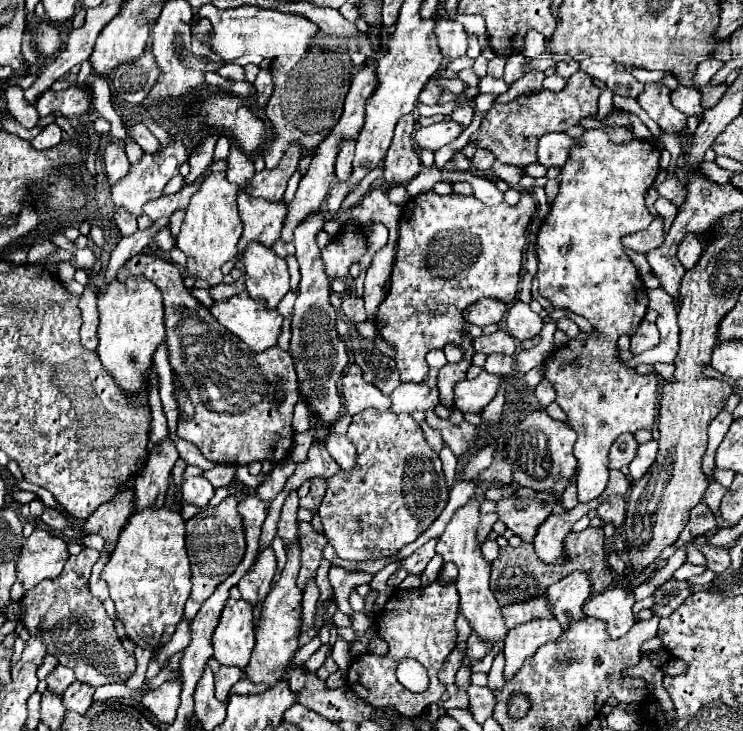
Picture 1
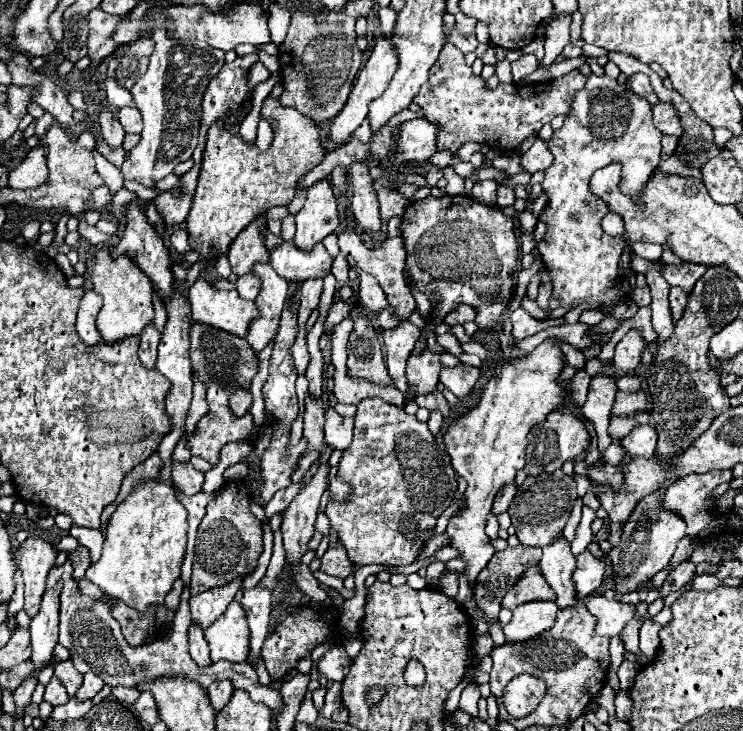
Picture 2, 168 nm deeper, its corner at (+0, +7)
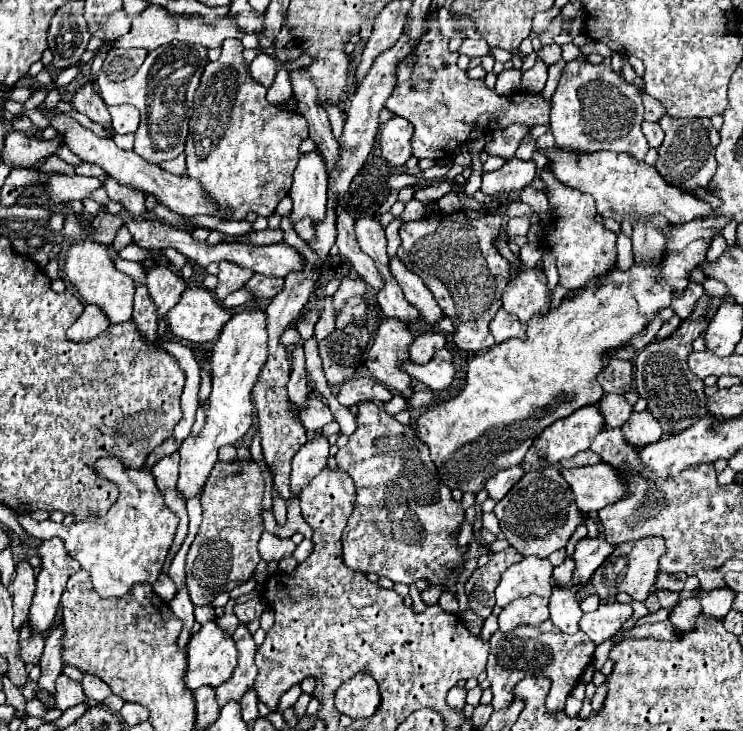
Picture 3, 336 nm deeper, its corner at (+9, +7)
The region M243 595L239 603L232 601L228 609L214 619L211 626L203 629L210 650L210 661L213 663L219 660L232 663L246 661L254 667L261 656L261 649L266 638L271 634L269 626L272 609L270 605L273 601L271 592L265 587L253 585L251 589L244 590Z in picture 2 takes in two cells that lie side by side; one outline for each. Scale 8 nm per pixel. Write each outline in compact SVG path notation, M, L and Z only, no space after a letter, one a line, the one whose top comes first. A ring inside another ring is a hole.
M259 585L244 590L243 595L239 603L244 608L250 635L250 651L245 661L254 667L261 656L266 638L271 634L269 616L273 599L271 592Z
M232 601L228 609L203 631L208 641L211 662L245 662L250 651L250 635L240 603Z

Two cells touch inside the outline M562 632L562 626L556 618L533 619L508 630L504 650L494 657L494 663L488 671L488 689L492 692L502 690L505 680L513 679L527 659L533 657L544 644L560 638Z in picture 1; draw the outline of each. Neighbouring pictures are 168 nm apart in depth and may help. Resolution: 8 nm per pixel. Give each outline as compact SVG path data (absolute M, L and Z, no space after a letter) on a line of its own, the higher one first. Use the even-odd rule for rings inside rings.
M556 618L533 619L533 621L508 630L503 648L504 679L513 679L513 676L522 668L527 659L533 657L544 644L560 638L562 632L562 626Z
M499 652L496 657L494 657L494 663L492 663L490 671L488 671L487 681L488 689L492 692L497 692L502 690L505 685L505 679L503 677L503 670L505 664L505 657L503 652Z

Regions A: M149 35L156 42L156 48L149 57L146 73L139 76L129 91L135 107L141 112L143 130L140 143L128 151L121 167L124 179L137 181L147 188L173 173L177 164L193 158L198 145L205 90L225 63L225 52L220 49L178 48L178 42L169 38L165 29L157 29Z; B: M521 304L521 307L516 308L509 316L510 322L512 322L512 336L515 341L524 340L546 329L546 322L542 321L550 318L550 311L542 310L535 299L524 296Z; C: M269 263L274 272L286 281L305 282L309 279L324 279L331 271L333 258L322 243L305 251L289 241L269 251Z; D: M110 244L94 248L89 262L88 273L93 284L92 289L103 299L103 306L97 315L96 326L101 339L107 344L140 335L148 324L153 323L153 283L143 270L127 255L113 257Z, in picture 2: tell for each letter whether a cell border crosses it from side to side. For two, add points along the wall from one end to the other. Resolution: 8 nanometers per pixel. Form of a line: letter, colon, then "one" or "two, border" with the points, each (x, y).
A: one
B: two, border (520, 307), (523, 307), (536, 319), (542, 320)
C: one
D: one

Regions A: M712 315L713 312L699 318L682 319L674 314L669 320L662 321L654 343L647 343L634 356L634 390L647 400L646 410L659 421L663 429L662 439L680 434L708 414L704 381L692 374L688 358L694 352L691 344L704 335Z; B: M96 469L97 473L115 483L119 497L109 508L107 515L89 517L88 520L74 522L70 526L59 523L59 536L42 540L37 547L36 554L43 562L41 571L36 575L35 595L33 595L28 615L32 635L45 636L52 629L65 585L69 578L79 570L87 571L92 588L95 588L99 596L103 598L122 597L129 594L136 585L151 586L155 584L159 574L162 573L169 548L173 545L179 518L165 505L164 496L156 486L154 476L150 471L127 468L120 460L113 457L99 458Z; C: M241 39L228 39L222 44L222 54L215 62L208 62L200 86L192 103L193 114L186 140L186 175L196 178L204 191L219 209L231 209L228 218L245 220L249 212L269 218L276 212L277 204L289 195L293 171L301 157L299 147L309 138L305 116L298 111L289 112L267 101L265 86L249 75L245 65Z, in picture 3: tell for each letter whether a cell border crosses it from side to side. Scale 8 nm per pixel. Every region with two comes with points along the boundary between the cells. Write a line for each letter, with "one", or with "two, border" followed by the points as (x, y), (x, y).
A: two, border (682, 319), (668, 335), (662, 339), (655, 339)
B: two, border (57, 537), (63, 541), (66, 551), (82, 569)
C: one

